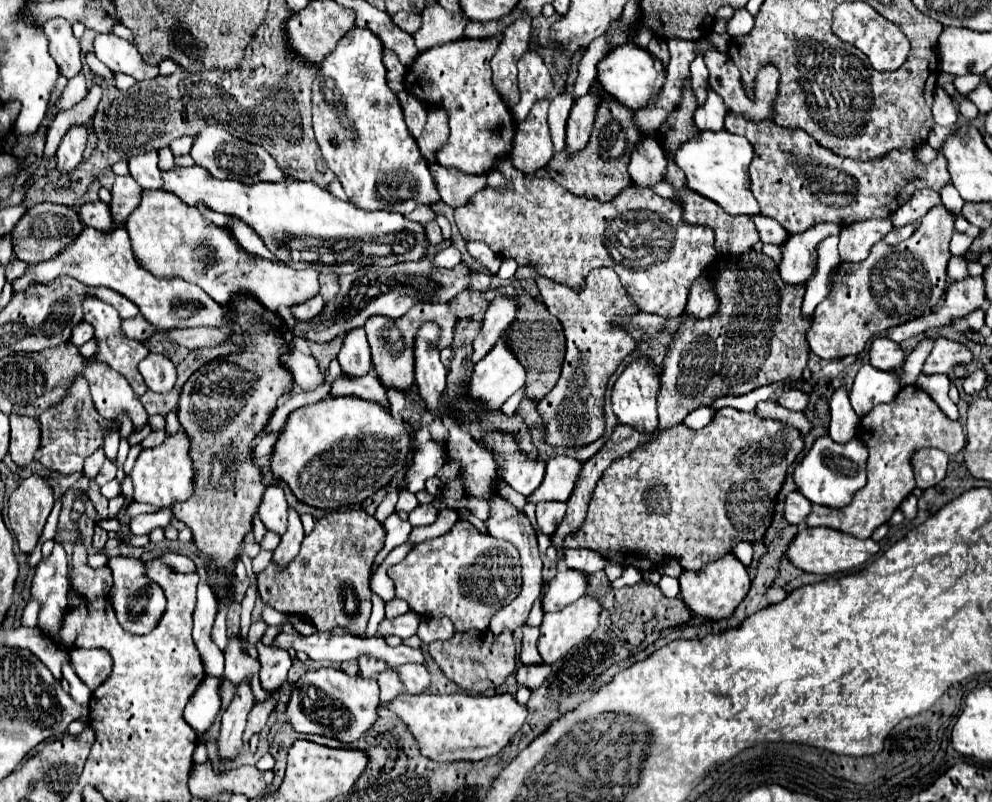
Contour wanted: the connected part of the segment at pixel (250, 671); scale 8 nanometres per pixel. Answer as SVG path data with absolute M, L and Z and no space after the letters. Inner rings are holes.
M235 634L225 648L225 672L231 678L233 684L242 681L242 675L253 675L251 684L257 700L267 698L268 694L261 688L259 680L260 663L255 658L251 658L245 648L243 648L243 638L241 634Z

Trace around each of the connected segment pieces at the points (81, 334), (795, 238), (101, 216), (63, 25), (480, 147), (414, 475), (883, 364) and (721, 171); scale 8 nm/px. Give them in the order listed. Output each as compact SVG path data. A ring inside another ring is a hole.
M79 322L79 326L75 326L75 330L73 330L73 334L71 334L71 342L75 344L75 346L83 346L87 340L91 340L95 336L95 330L93 330L93 326L91 324L87 324L87 322Z
M815 224L811 228L807 228L803 234L789 234L787 242L783 242L781 246L781 264L779 264L779 272L781 278L789 284L801 284L807 282L807 278L811 276L813 268L815 268L815 246L831 236L831 234L839 234L839 226L835 224Z
M97 200L97 202L87 202L81 212L79 212L81 220L85 226L91 226L95 230L107 232L111 228L115 228L115 222L111 222L111 210L105 202Z
M51 18L43 24L49 40L49 54L57 62L63 76L73 78L81 70L81 46L73 36L71 24L65 18Z
M501 34L485 40L457 40L443 46L433 46L415 56L405 76L405 88L423 100L429 108L443 108L449 116L449 138L447 144L437 150L437 164L459 170L463 174L485 174L495 168L499 158L511 154L515 120L495 90L491 80L491 58L501 42Z
M429 440L419 444L419 450L413 454L413 464L405 474L405 486L401 490L411 494L425 490L425 482L433 478L447 462L449 458L443 458L443 446L439 446L439 442Z
M877 336L871 344L869 360L871 360L871 366L879 370L893 370L905 360L905 354L897 342L889 340L887 336Z
M721 130L721 132L701 132L699 138L685 142L677 150L675 162L687 174L687 186L693 192L717 202L729 214L753 216L759 214L759 204L749 186L749 164L753 156L755 150L751 142L747 142L743 136Z

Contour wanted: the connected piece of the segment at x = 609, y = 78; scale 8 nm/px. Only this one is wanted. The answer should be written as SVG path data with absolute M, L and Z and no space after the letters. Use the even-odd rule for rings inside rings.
M623 44L613 48L597 66L597 80L601 84L601 88L611 94L613 98L617 98L623 106L627 106L629 110L637 110L649 104L649 100L661 90L663 82L665 82L665 68L661 64L661 60L657 56L653 56L649 50L643 50L635 44Z

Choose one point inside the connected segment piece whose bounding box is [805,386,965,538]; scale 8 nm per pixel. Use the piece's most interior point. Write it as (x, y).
(892, 432)

